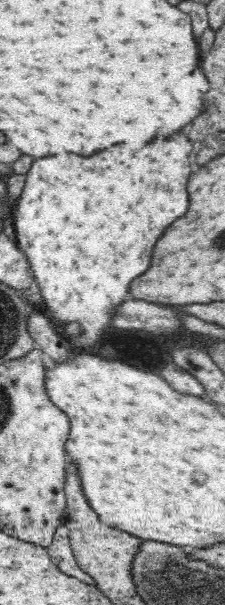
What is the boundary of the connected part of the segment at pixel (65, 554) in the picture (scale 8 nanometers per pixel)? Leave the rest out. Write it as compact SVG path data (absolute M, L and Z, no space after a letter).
M63 523L57 527L53 537L53 543L46 549L53 563L56 563L56 566L63 573L83 582L94 584L94 581L84 571L81 571L81 568L78 566L72 545L70 544L68 528Z

